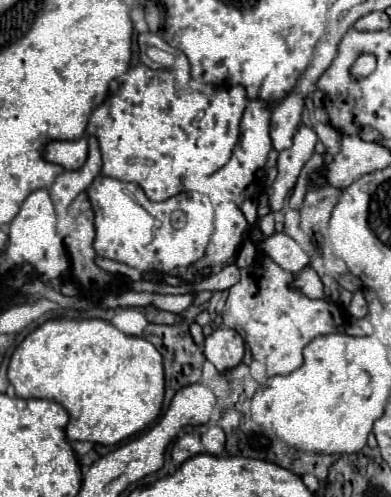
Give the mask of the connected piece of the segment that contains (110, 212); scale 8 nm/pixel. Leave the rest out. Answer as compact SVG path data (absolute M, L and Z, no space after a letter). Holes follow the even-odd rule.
M98 175L86 193L94 209L94 249L98 256L130 265L142 273L172 273L204 257L214 229L212 201L194 201L194 193L182 193L168 201L152 202L140 185L104 175ZM178 209L186 217L178 217Z

